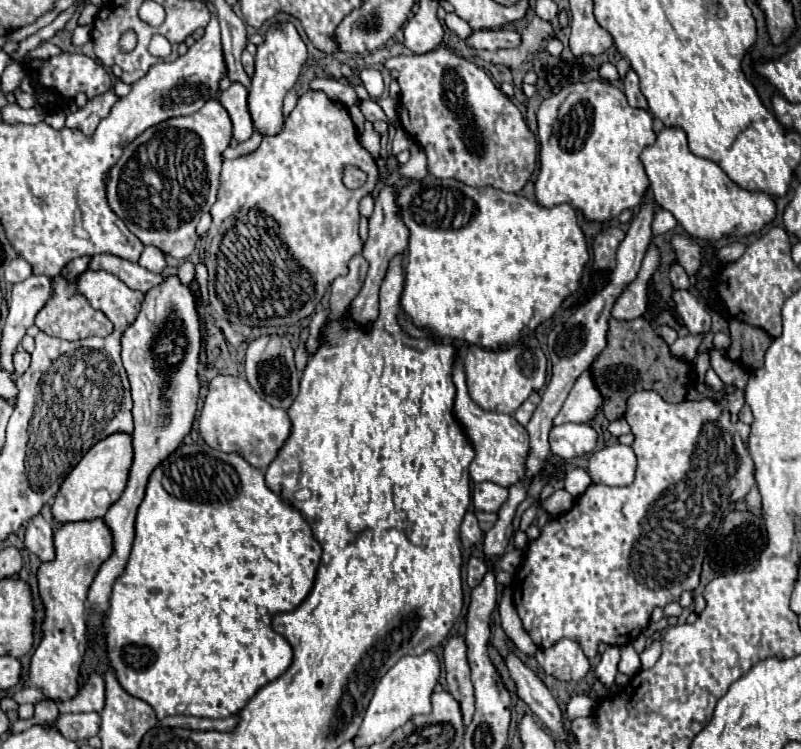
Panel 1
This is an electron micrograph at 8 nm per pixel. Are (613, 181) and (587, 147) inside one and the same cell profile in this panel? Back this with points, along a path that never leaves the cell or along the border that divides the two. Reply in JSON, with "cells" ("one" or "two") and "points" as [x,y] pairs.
{"cells":"one","points":[[613,178]]}

